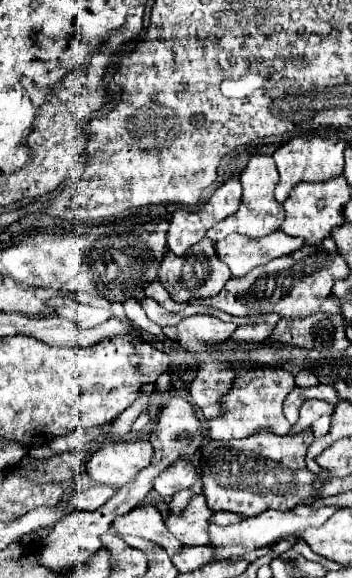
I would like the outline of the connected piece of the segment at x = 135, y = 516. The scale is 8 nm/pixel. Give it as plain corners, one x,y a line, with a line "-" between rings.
139,505
127,515
121,515
113,521
117,535
137,535
161,545
169,555
177,553
183,545
167,531
161,511
155,505

